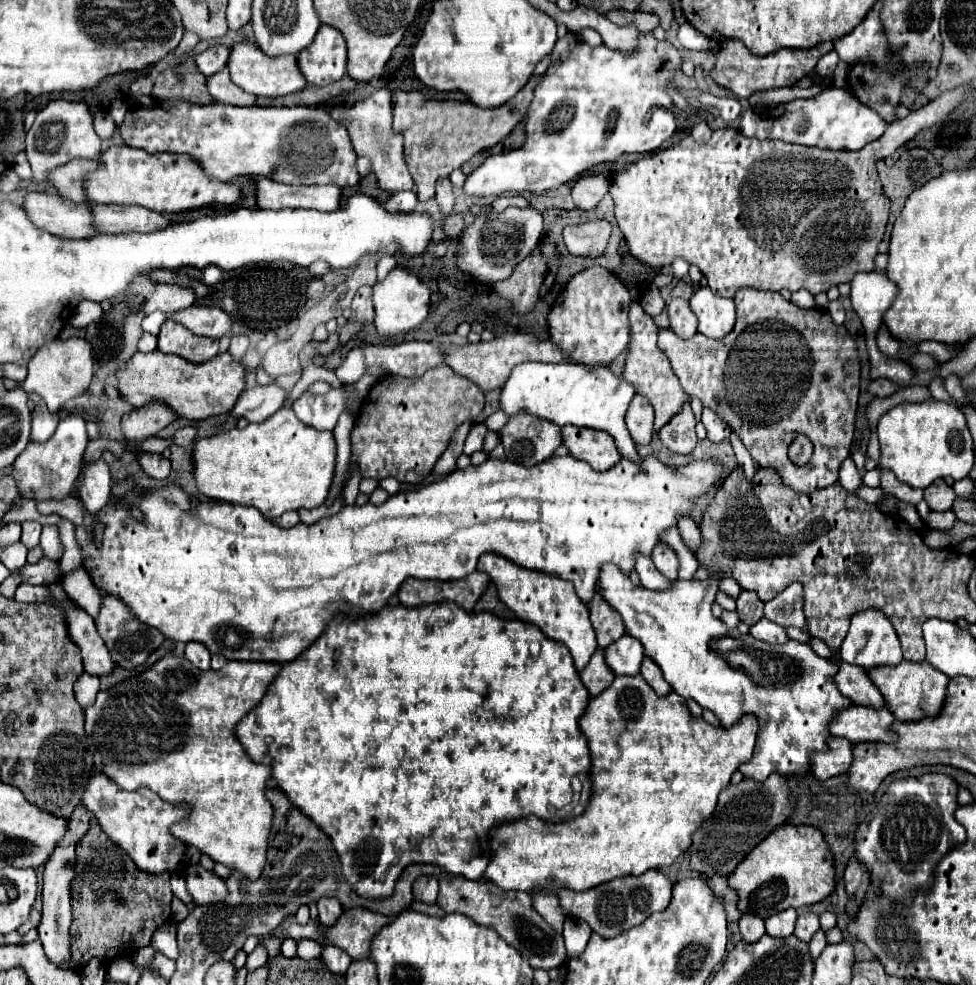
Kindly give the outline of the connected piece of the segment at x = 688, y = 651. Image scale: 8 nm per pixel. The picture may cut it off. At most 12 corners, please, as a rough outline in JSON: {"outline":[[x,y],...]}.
{"outline":[[721,581],[599,587],[677,695],[759,719],[747,779],[797,783],[853,705],[809,643],[739,653]]}

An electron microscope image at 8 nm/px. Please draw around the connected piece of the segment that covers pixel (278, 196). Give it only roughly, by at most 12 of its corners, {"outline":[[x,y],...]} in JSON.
{"outline":[[257,177],[261,209],[341,207],[341,187],[295,187]]}

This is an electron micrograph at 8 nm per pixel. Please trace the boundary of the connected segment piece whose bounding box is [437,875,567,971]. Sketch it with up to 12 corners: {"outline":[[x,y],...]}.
{"outline":[[439,877],[437,905],[491,927],[533,969],[565,963],[563,937],[525,891]]}

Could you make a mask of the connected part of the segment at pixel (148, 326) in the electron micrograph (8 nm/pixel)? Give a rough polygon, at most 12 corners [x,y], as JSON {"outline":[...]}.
{"outline":[[161,311],[145,315],[143,331],[157,335],[167,315]]}

